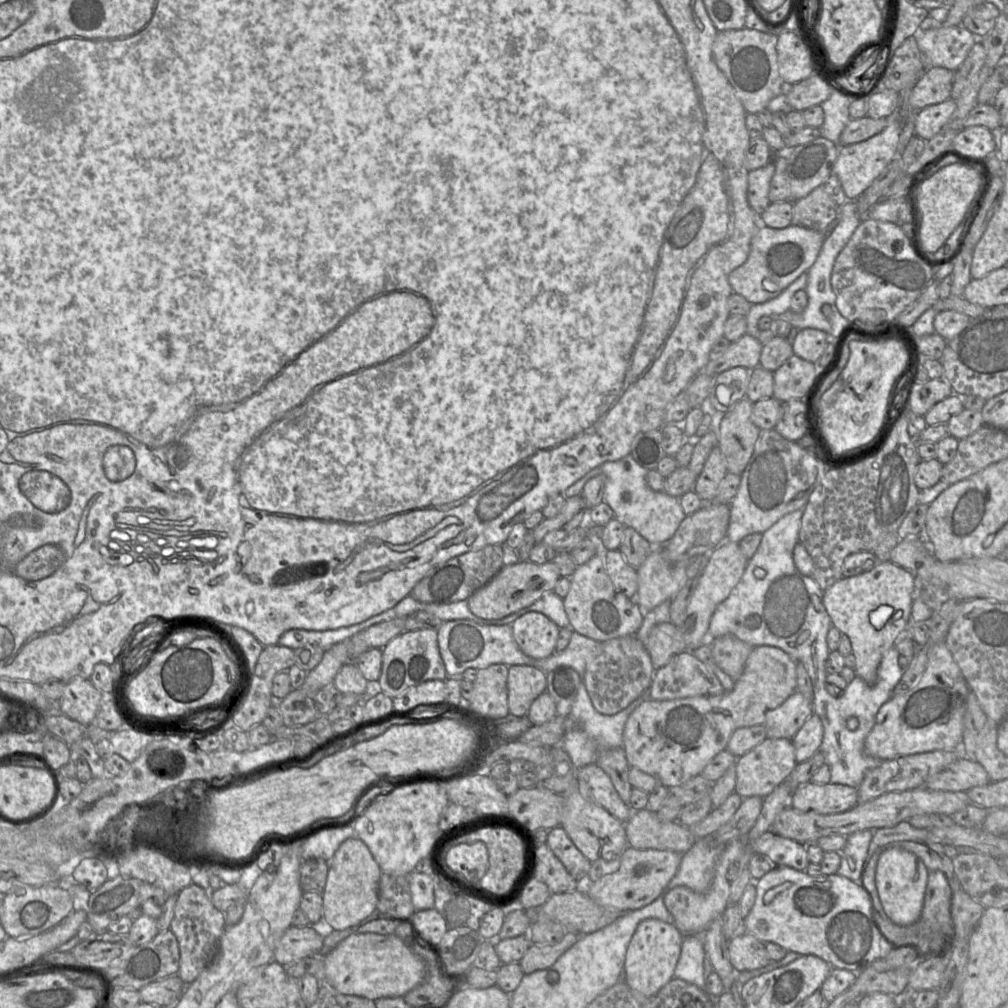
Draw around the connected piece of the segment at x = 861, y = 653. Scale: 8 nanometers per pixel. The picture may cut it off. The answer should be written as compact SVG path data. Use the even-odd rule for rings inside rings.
M878 562L869 572L841 578L823 592L823 604L842 634L847 635L855 657L855 673L867 684L877 681L877 670L883 654L895 646L912 624L911 611L915 595L915 576L892 563Z

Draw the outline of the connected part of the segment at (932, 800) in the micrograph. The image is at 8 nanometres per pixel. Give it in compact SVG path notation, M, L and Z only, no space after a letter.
M920 787L905 791L888 792L865 803L858 803L847 811L835 814L824 815L814 811L798 810L789 806L777 815L771 830L782 837L807 846L811 843L817 843L817 840L824 836L835 834L848 836L862 830L874 831L880 828L893 827L901 821L907 821L917 815L939 813L951 816L968 804L970 804L970 800L966 792L930 790Z

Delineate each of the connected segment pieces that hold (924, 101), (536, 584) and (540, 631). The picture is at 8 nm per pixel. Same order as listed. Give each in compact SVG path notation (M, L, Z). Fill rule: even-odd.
M942 67L927 68L911 90L909 103L914 110L951 98L954 72Z
M519 561L515 564L504 565L485 586L467 599L468 607L474 615L480 618L502 619L530 606L544 592L552 591L560 577L559 569L552 561L544 564Z
M527 612L511 626L513 637L525 655L543 659L554 653L560 628L544 614Z

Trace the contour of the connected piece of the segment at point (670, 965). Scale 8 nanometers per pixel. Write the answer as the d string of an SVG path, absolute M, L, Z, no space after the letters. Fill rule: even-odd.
M655 918L641 921L627 948L624 962L625 983L638 994L654 996L674 977L683 939L684 936L674 924Z

